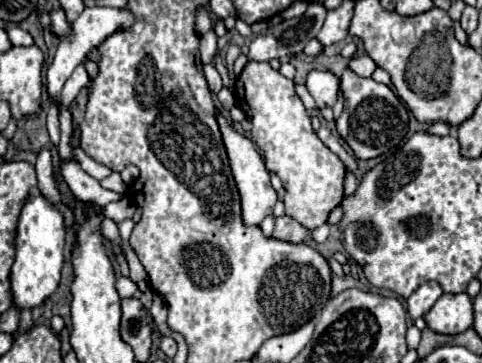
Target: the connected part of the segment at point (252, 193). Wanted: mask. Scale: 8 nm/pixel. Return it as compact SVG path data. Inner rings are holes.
M216 109L216 121L220 125L220 133L222 133L222 141L230 159L230 169L240 193L240 201L242 201L242 219L246 225L260 225L264 221L264 217L272 215L272 209L276 205L276 191L270 185L270 175L264 167L264 161L254 145L252 139L248 139L244 133L236 131L234 125L222 115L220 109Z

